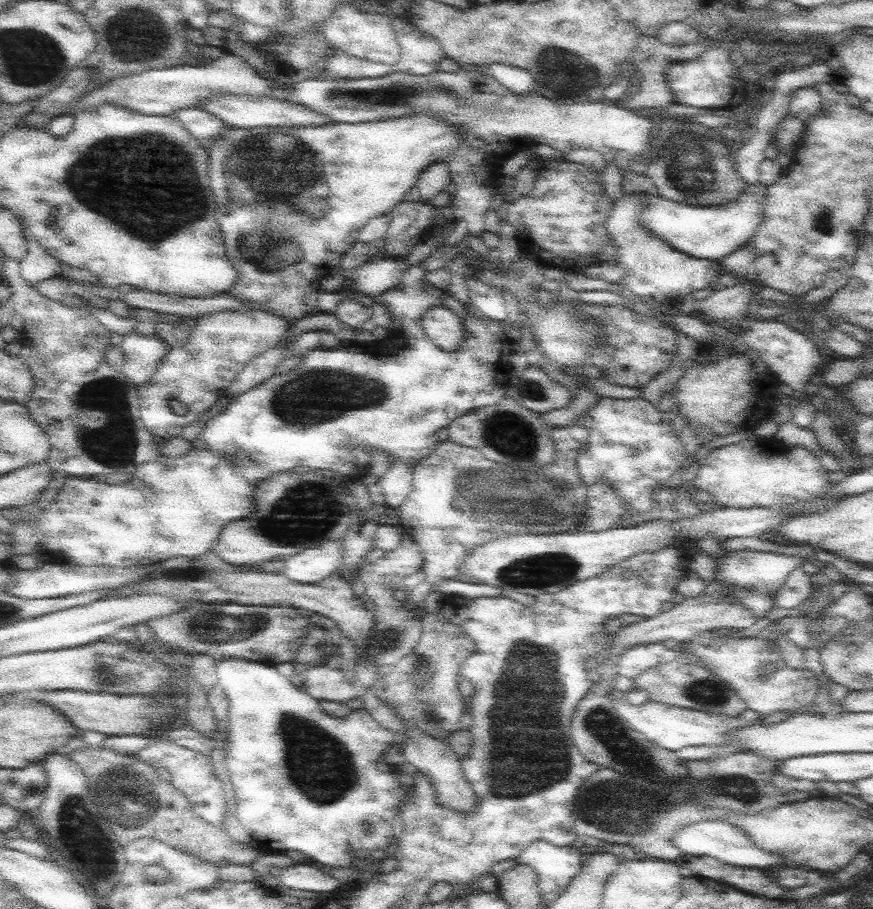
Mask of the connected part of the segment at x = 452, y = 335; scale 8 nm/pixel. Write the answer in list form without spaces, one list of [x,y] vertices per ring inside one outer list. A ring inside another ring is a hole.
[[[444,305],[430,307],[421,318],[421,325],[426,336],[442,350],[455,351],[463,345],[464,319]]]

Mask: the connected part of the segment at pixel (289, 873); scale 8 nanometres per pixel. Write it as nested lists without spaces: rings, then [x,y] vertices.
[[[299,862],[289,867],[284,867],[276,872],[280,884],[294,890],[308,890],[308,892],[333,892],[342,889],[336,878],[327,871],[318,869],[310,862]]]

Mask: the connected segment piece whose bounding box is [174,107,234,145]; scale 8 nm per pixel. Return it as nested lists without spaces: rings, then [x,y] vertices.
[[[186,108],[174,113],[174,116],[190,131],[190,134],[202,144],[211,144],[225,128],[231,128],[225,120],[214,114],[204,112],[202,108]]]

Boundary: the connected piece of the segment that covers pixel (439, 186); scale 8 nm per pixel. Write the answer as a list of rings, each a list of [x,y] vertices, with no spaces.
[[[447,159],[432,163],[419,176],[416,186],[419,188],[421,200],[430,202],[442,190],[451,189],[453,182]]]

